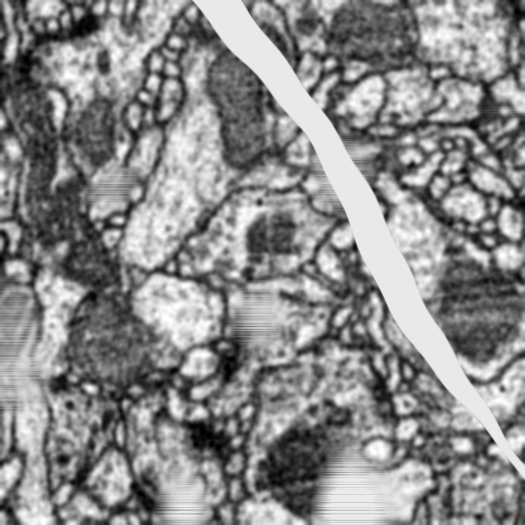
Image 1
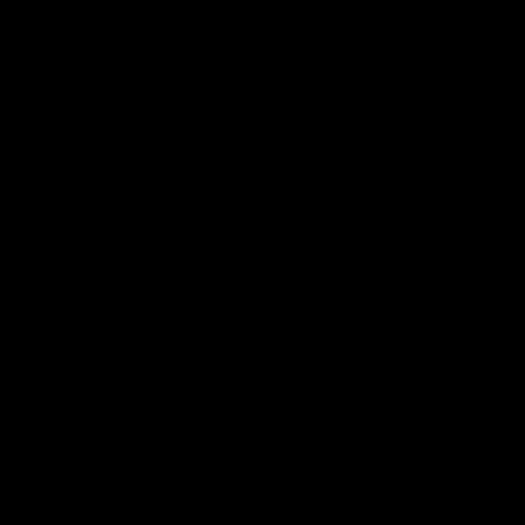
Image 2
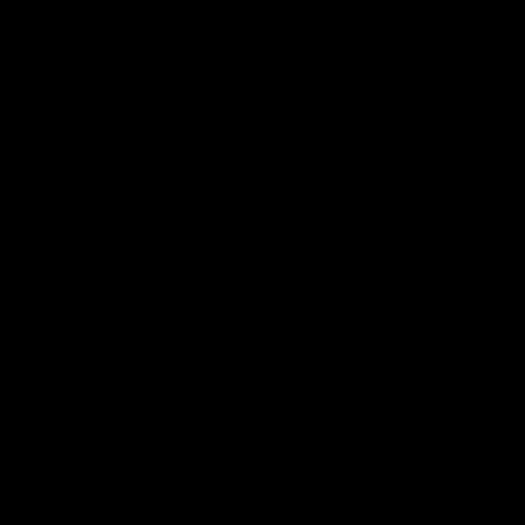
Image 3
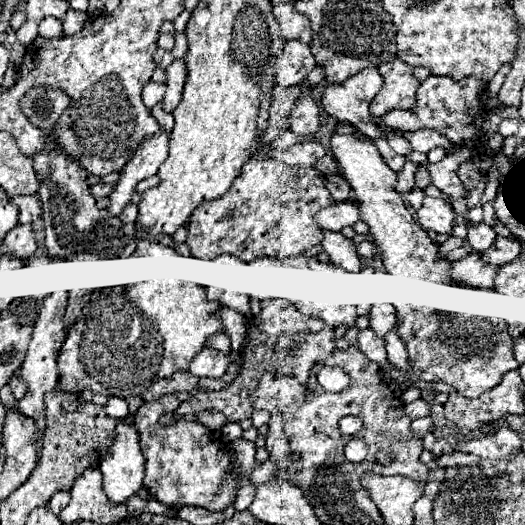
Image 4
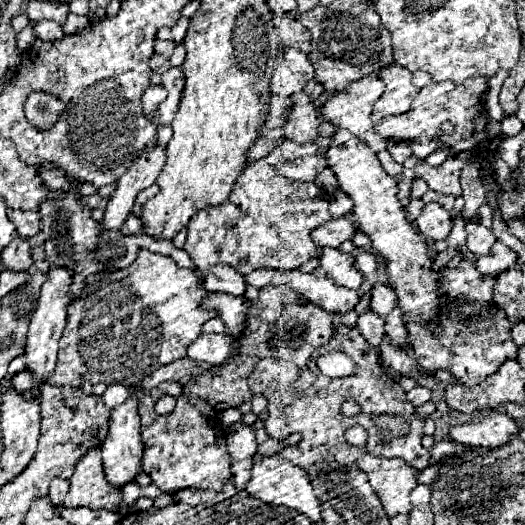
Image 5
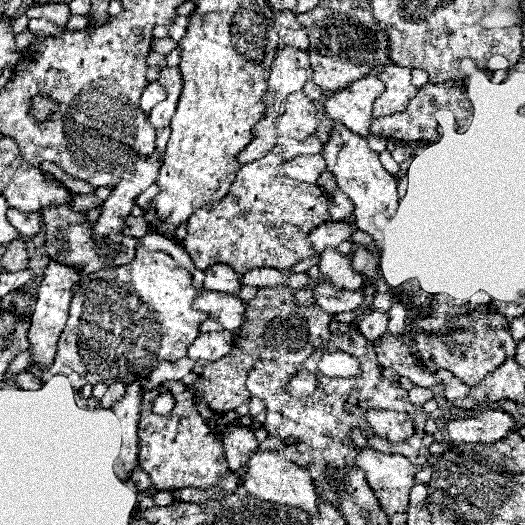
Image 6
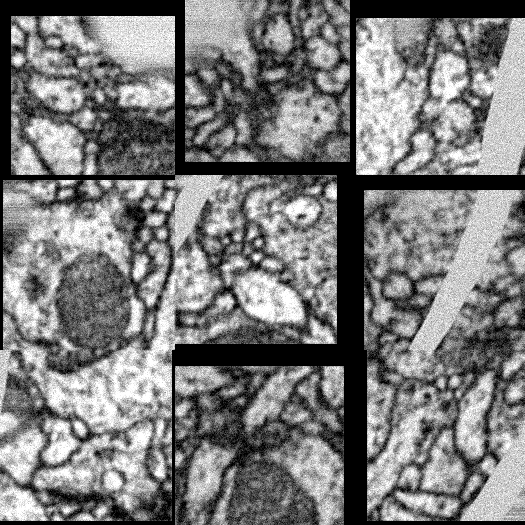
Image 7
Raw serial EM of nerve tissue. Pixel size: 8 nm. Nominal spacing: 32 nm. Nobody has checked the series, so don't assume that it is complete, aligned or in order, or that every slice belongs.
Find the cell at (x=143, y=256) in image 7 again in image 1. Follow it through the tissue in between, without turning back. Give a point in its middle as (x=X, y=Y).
(x=134, y=116)

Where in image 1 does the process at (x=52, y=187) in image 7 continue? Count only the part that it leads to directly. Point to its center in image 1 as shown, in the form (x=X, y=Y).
(x=46, y=4)

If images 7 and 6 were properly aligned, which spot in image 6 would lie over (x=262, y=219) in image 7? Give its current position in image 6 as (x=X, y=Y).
(x=263, y=395)

